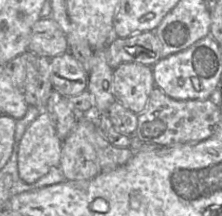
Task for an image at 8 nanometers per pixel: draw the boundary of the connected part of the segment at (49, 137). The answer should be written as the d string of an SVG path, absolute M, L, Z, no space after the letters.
M46 110L27 127L17 151L18 174L25 183L34 183L51 168L59 167L62 140Z

